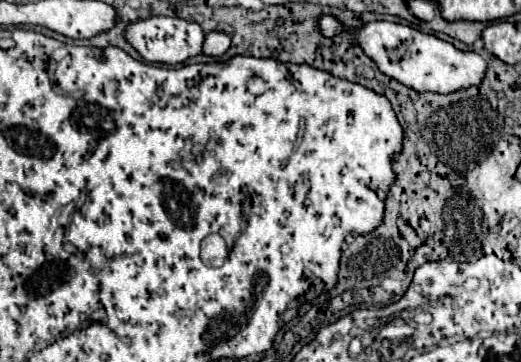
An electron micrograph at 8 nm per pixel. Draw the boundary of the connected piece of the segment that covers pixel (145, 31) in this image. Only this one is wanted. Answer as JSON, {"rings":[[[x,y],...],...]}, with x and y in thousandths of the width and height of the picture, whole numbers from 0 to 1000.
{"rings":[[[288,47],[276,58],[265,58],[246,75],[242,108],[257,124],[257,135],[288,174],[319,174],[338,180],[353,174],[365,157],[376,157],[388,146],[392,124],[392,91],[380,64],[338,52],[338,47]]]}

